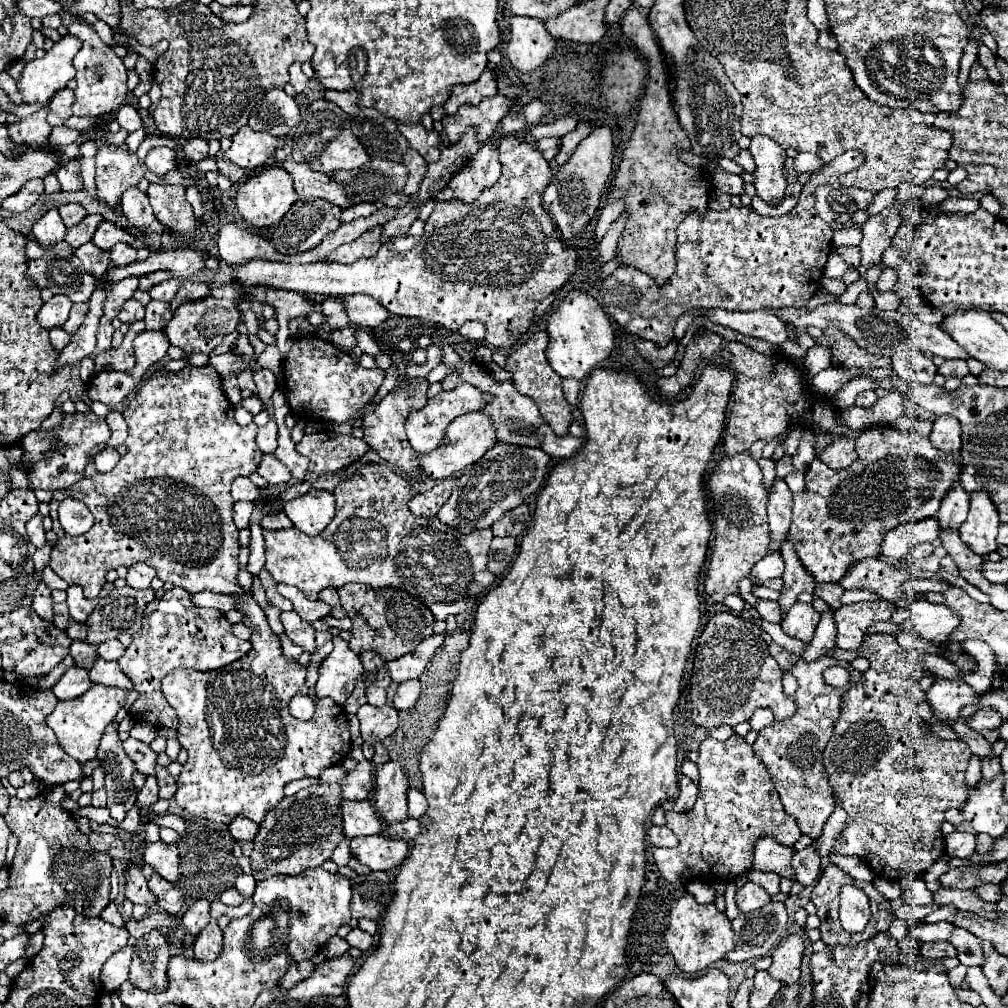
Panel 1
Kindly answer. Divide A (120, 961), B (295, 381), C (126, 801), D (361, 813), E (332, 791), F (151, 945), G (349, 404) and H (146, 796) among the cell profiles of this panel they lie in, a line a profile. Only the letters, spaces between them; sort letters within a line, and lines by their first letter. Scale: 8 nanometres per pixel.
A
B G
C
D
E
F
H

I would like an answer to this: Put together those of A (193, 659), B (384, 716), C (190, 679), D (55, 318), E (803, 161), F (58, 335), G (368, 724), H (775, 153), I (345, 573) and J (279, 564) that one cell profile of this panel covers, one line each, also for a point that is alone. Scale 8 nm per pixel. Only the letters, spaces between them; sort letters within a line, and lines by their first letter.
A
B G
C
D
E
F
H
I J

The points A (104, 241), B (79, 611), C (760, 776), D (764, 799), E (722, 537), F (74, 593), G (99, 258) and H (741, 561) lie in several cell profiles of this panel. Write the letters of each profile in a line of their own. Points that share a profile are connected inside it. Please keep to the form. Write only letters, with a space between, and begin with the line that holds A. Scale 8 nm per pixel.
A
B F
C D
E H
G

